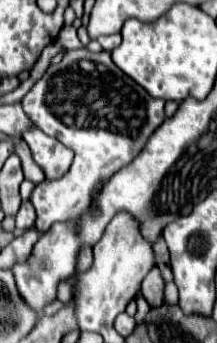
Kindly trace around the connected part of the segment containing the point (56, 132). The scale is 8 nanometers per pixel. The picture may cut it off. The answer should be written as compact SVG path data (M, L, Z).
M87 47L65 51L63 61L45 71L21 105L43 133L75 153L71 169L61 179L45 179L31 193L37 211L35 227L41 233L57 221L69 221L87 211L95 187L129 165L165 119L165 101L149 97L143 87L115 67L109 51L91 53Z

